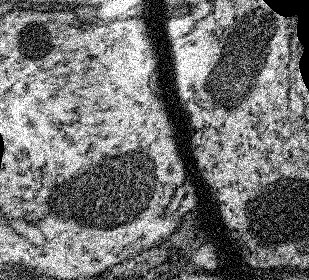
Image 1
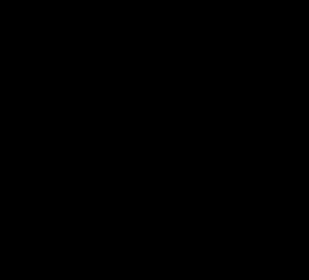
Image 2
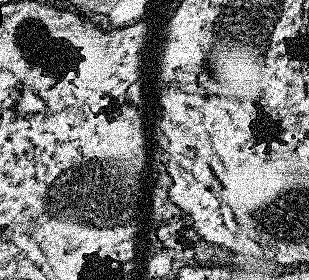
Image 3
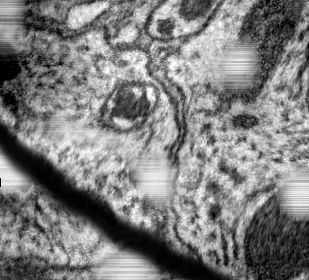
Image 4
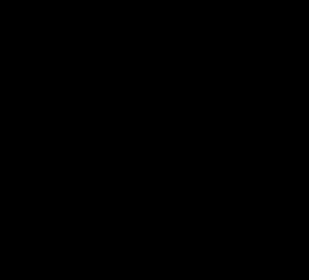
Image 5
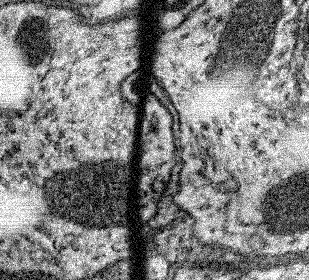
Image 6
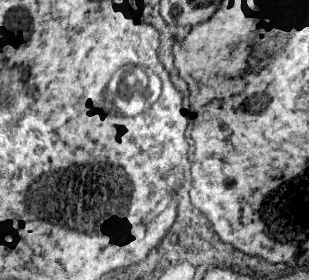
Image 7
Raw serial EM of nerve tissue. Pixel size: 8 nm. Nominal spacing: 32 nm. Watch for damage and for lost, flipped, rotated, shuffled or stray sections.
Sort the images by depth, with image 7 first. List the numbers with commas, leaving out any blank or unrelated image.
7, 4, 3, 6, 1

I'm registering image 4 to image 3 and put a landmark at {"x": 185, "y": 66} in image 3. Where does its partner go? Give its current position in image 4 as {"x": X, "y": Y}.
{"x": 208, "y": 85}

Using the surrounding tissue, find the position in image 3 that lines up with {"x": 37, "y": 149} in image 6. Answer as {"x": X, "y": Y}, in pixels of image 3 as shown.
{"x": 50, "y": 147}

